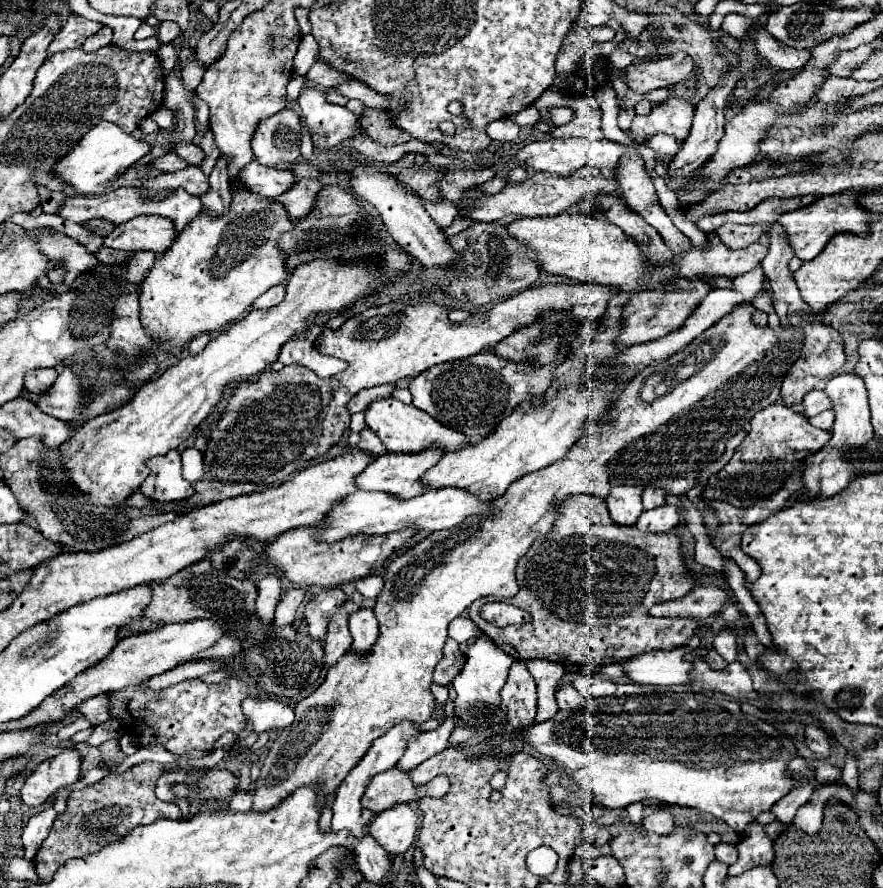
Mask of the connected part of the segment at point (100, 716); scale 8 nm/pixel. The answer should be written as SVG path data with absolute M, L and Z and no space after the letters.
M94 696L94 698L90 698L90 700L84 700L78 708L74 708L74 710L78 710L82 716L86 716L88 720L90 720L90 724L94 724L94 726L98 726L98 724L102 724L102 722L106 722L108 720L108 698L104 698L104 696Z

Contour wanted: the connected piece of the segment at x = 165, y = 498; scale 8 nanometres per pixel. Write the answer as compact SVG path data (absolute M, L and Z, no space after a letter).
M170 450L164 456L148 460L148 468L150 468L150 474L138 490L152 502L166 504L166 502L186 500L194 494L192 484L182 476L178 450Z

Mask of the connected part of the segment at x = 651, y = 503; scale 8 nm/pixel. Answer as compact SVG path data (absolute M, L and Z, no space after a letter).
M648 486L642 494L642 504L644 504L644 510L652 510L652 508L658 508L658 506L664 506L666 504L666 492L662 488L654 488L654 486Z

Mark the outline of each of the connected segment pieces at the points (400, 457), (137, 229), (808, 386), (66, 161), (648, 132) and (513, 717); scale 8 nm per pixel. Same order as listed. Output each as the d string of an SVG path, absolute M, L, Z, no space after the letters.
M430 446L422 452L414 452L414 454L382 454L378 456L358 478L356 484L360 490L378 490L378 492L390 492L396 494L398 498L412 498L418 496L426 490L426 484L422 484L422 476L444 456L444 452L438 446Z
M136 216L134 220L126 220L122 224L118 224L114 228L114 232L110 232L110 236L104 238L104 244L110 248L118 248L118 250L154 250L158 254L166 252L172 244L172 240L176 238L176 230L174 224L168 218L162 216Z
M806 324L802 326L802 334L804 334L804 342L802 342L802 356L792 364L792 368L788 370L784 382L782 382L782 400L784 404L798 404L802 402L802 396L810 390L816 388L818 382L828 380L834 372L838 372L844 362L846 362L846 354L844 354L844 342L840 338L840 334L828 326L822 324Z
M98 122L84 138L82 142L70 150L68 156L64 156L58 164L56 164L56 172L58 176L76 188L78 194L88 196L88 194L102 194L106 192L120 174L124 174L126 168L130 168L134 162L138 162L140 158L144 158L150 152L150 142L138 140L132 134L122 132L122 128L118 128L118 124L110 124L110 122Z
M670 96L666 102L660 102L658 108L652 108L652 114L636 116L636 120L632 120L630 132L640 138L650 138L662 132L678 140L686 140L690 134L692 118L694 104L690 100Z
M516 662L510 668L508 680L502 688L502 704L508 708L508 724L514 732L522 732L530 724L534 724L536 716L536 682L522 666Z

